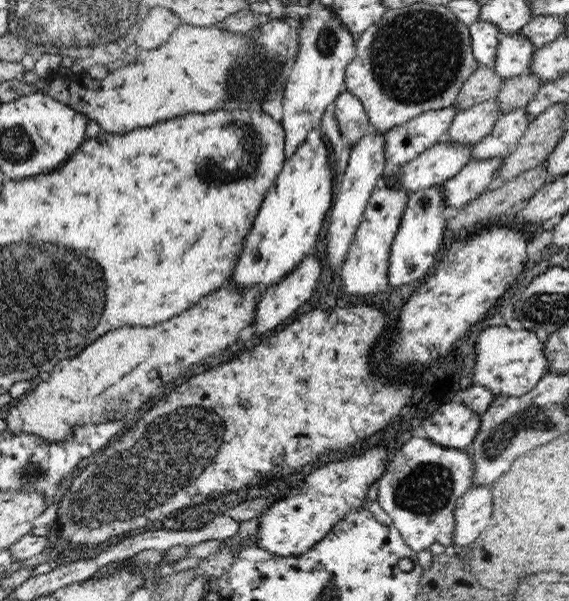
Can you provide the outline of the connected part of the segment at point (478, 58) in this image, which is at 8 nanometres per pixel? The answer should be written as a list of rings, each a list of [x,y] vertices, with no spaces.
[[[478,20],[468,25],[471,49],[477,65],[493,67],[495,63],[498,37],[501,35],[495,25]]]

